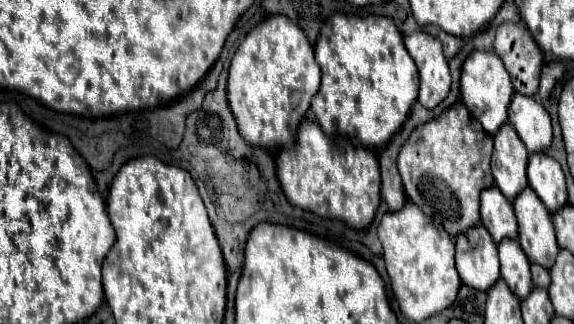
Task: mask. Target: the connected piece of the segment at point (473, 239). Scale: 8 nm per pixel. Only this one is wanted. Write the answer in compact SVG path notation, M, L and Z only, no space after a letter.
M474 226L456 238L456 268L462 282L474 290L486 292L496 284L500 278L498 250L484 226Z

